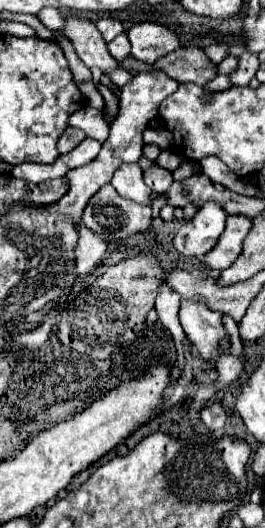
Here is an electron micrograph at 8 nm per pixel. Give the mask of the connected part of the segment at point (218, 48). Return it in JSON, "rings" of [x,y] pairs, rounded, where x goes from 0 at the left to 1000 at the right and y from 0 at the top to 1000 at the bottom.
{"rings":[[[800,85],[770,93],[777,104],[792,104],[792,112],[808,112],[808,119],[838,119],[860,108],[860,89],[853,85]]]}

